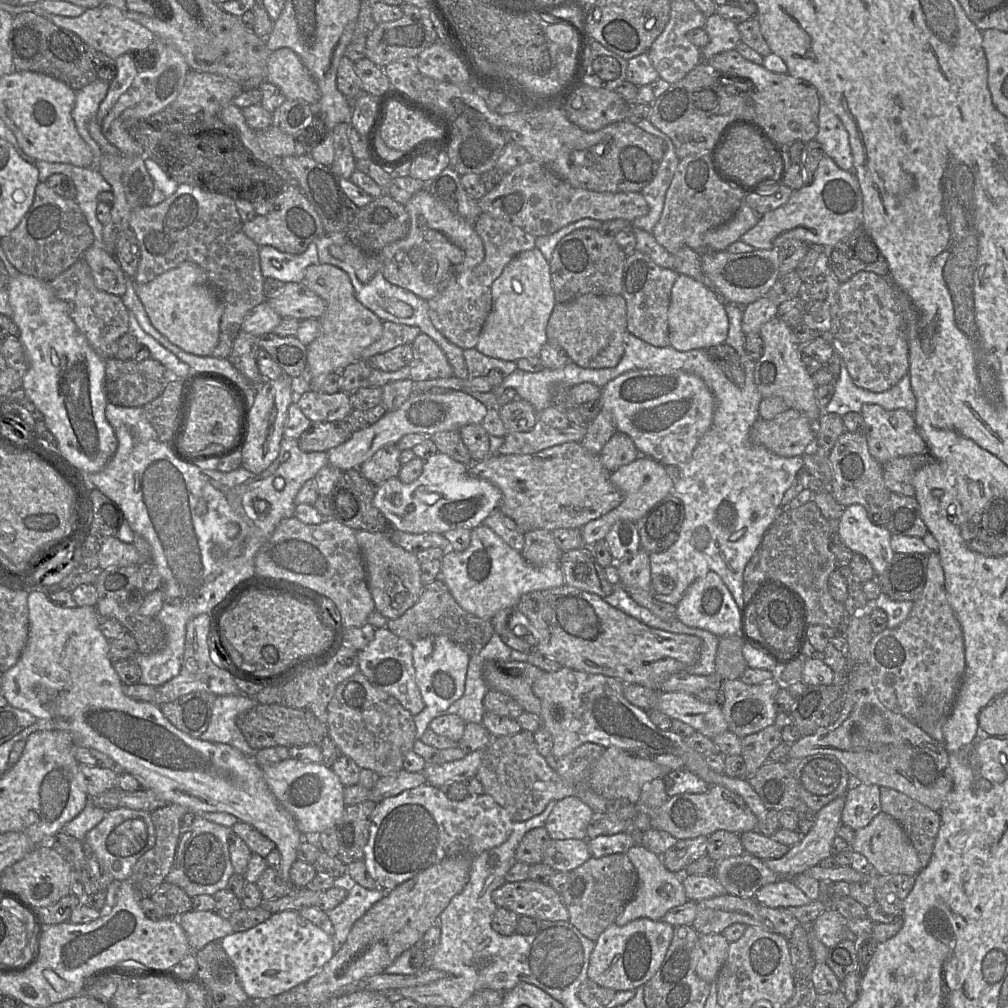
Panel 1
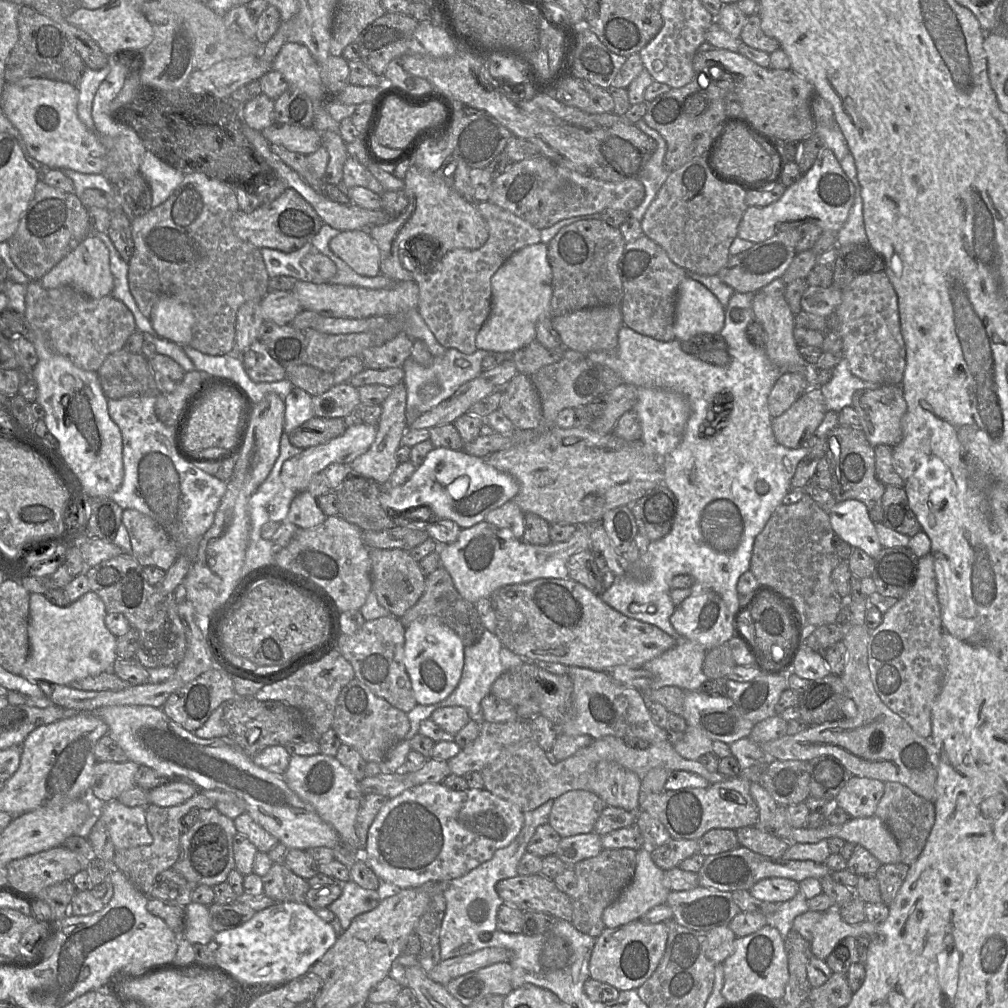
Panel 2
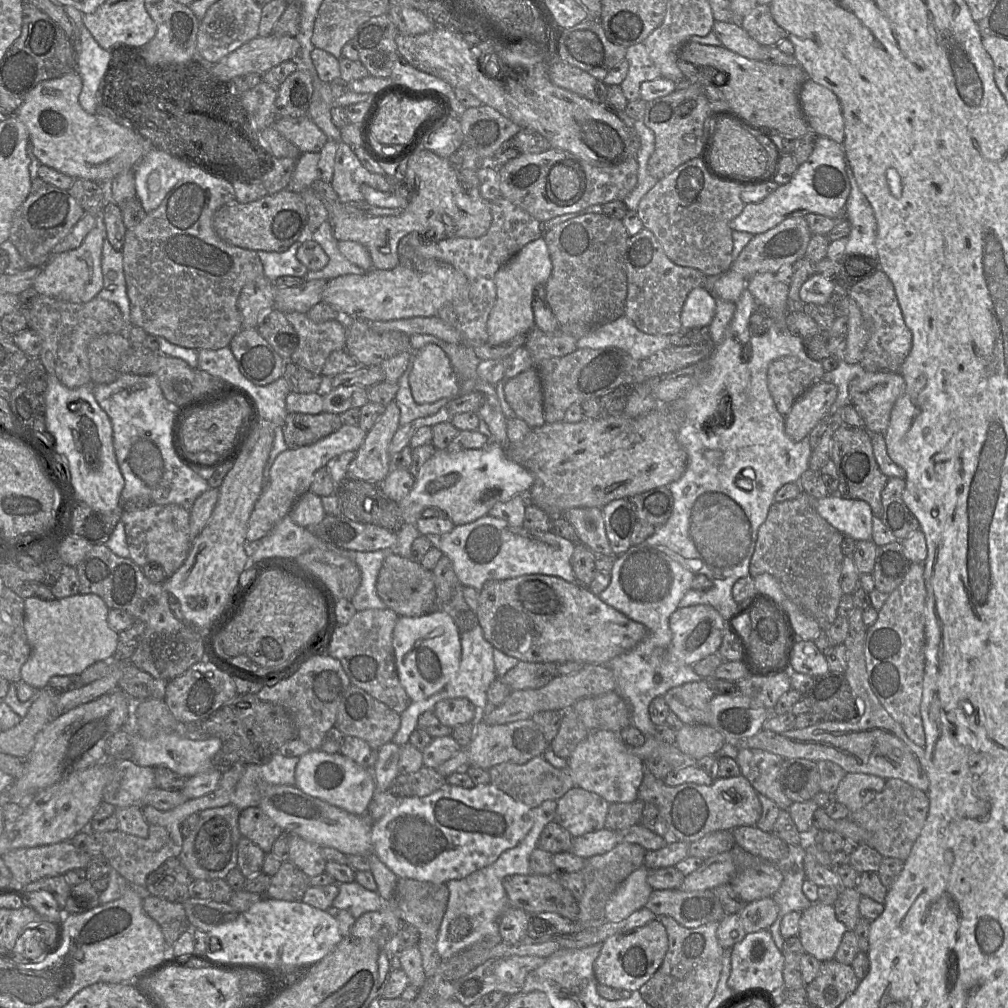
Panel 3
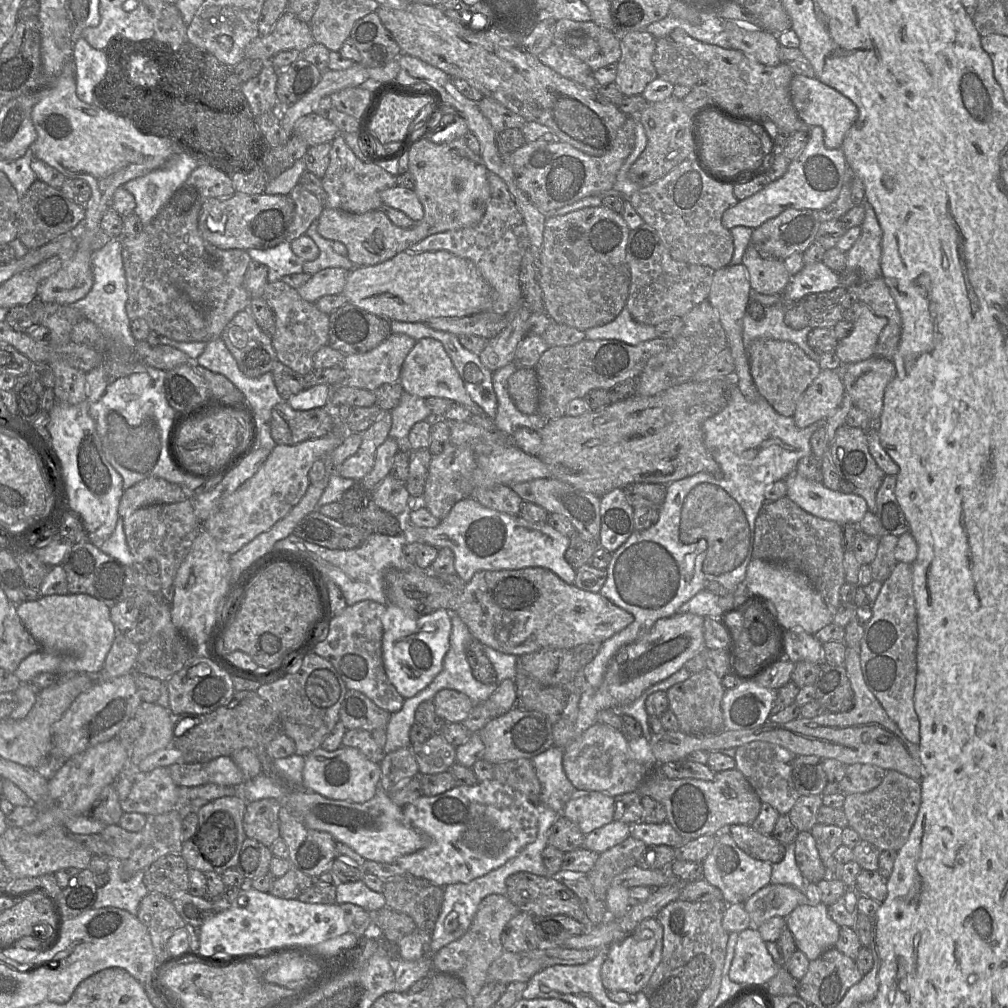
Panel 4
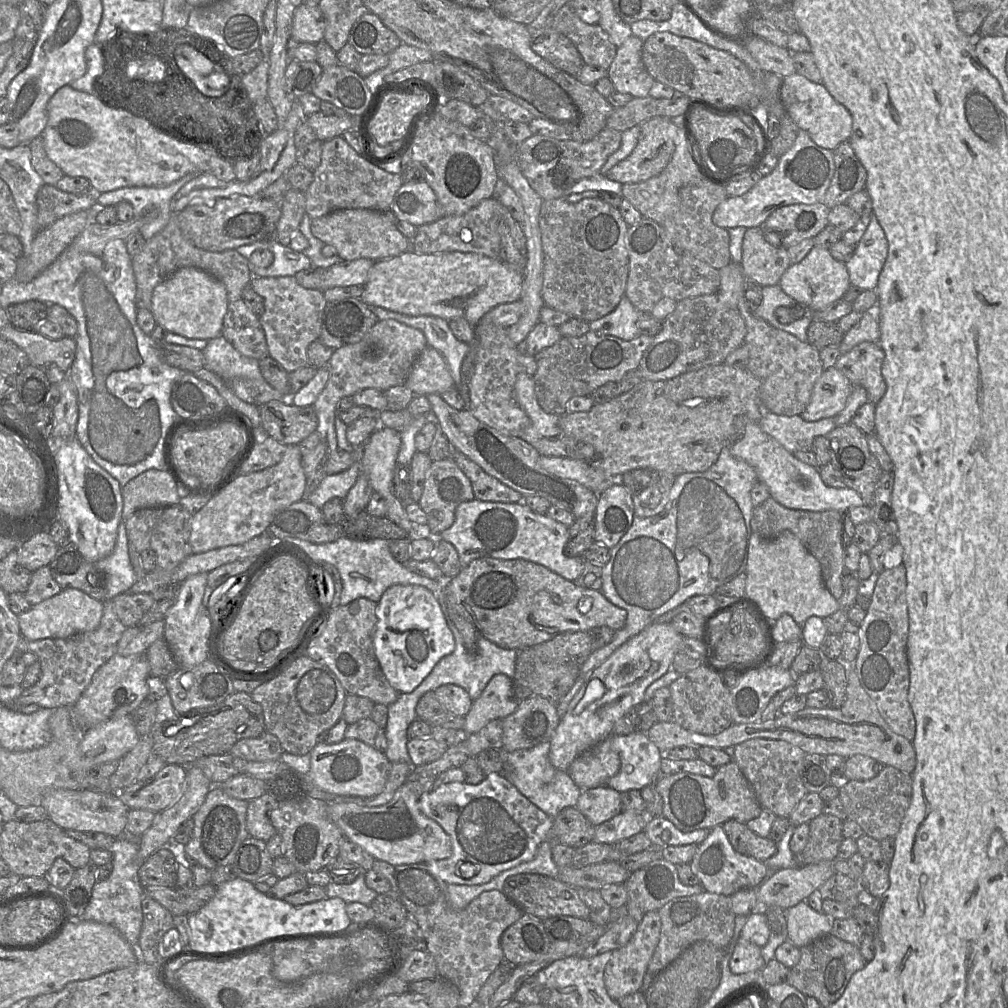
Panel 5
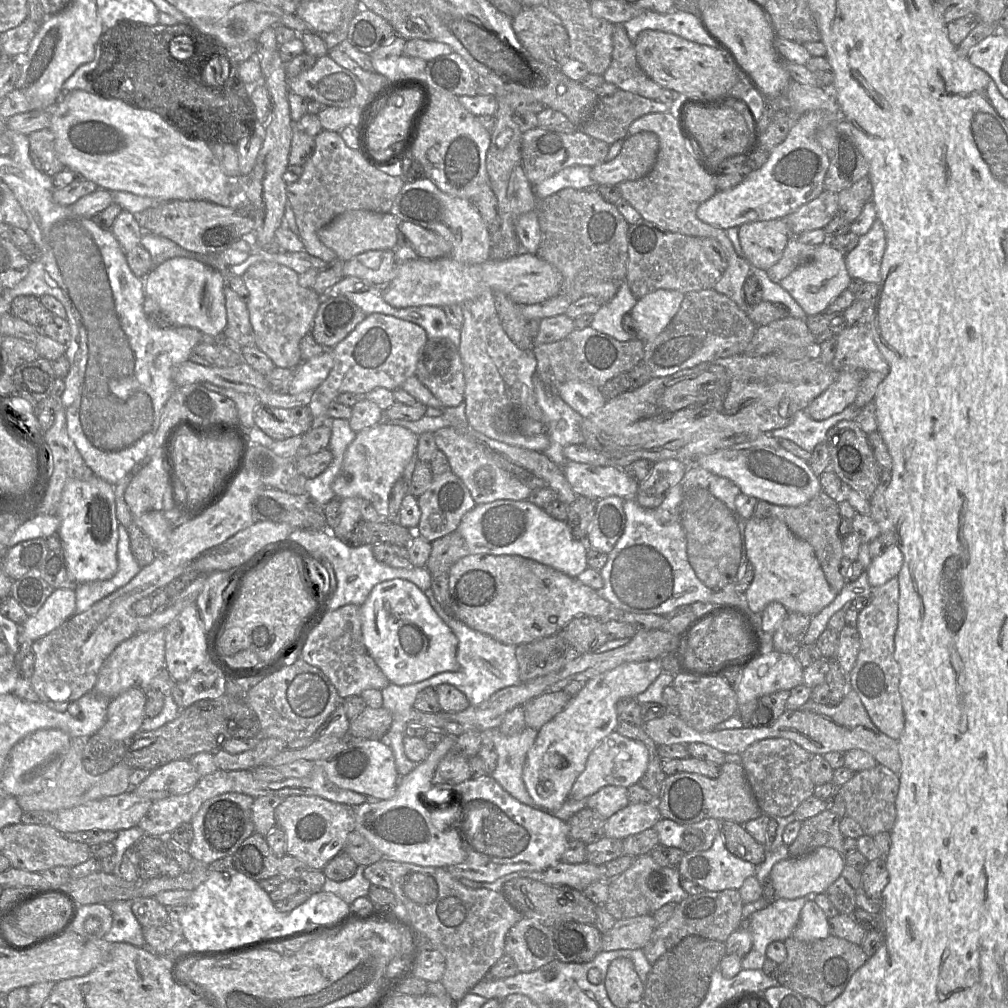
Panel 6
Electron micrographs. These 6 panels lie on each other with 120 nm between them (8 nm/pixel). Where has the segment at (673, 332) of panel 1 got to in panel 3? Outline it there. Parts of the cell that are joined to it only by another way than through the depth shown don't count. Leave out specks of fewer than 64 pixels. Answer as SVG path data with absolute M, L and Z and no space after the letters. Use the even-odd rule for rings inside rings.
M703 287L692 289L681 310L681 326L683 328L707 328L716 311L713 296Z

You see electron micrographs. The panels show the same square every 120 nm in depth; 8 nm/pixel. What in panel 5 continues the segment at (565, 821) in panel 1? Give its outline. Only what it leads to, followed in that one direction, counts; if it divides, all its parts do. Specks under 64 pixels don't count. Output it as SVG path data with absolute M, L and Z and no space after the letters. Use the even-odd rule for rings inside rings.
M606 785L583 790L575 807L594 825L622 811L621 793Z

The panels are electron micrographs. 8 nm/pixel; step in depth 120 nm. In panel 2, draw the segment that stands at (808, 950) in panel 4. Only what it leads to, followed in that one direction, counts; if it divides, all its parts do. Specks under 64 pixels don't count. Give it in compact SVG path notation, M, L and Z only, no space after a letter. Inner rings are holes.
M832 908L824 912L813 927L811 952L814 957L825 961L840 940L848 936L873 936L877 925L869 921L848 924L841 918L838 908Z

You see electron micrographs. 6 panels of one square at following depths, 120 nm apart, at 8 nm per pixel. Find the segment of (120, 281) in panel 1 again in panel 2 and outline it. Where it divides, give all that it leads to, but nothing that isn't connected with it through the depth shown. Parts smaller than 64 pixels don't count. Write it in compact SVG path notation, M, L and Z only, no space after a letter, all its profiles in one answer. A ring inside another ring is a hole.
M90 234L37 282L46 289L70 286L91 299L108 296L114 287L108 249L98 237Z

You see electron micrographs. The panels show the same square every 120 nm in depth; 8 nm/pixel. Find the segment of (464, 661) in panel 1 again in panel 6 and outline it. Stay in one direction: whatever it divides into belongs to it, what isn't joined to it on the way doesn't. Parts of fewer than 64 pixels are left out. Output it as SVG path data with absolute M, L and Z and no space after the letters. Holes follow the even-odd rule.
M397 578L374 586L360 606L360 617L363 642L390 683L409 685L454 670L458 639L412 582Z

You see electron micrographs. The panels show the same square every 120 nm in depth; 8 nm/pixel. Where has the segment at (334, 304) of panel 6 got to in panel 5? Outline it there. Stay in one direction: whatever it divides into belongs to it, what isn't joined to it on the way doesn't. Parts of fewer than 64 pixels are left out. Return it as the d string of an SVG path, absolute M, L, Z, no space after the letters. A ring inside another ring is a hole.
M359 299L327 302L319 340L333 350L357 343L378 320L371 309Z

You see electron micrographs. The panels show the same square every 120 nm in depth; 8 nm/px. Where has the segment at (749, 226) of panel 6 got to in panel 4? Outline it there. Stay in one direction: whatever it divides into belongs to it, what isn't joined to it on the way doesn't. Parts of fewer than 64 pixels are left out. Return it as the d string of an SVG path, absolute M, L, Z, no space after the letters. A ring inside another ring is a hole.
M750 243L743 254L742 264L747 269L749 283L754 292L764 295L784 292L790 275L783 260L762 257Z

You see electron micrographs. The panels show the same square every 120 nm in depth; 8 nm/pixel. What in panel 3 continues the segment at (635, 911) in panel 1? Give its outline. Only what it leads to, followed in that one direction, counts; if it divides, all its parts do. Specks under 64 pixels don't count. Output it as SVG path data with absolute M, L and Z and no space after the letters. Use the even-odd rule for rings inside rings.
M644 865L632 872L614 891L605 907L606 920L619 922L646 906L653 888L647 881L649 869Z

